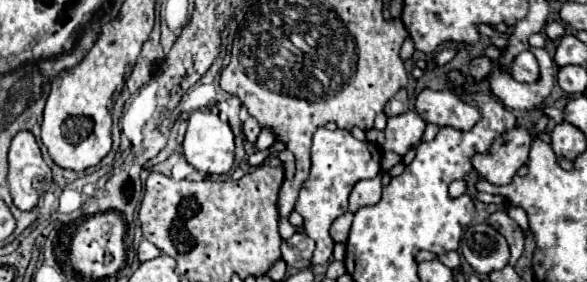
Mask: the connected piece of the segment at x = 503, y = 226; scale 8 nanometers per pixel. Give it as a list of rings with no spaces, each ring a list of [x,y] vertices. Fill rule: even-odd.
[[[506,210],[494,212],[494,214],[488,218],[488,224],[490,224],[492,228],[496,228],[496,230],[508,240],[510,252],[512,252],[510,264],[514,266],[516,260],[518,260],[520,254],[522,254],[522,248],[524,248],[524,232],[522,232],[522,228],[506,214]]]

